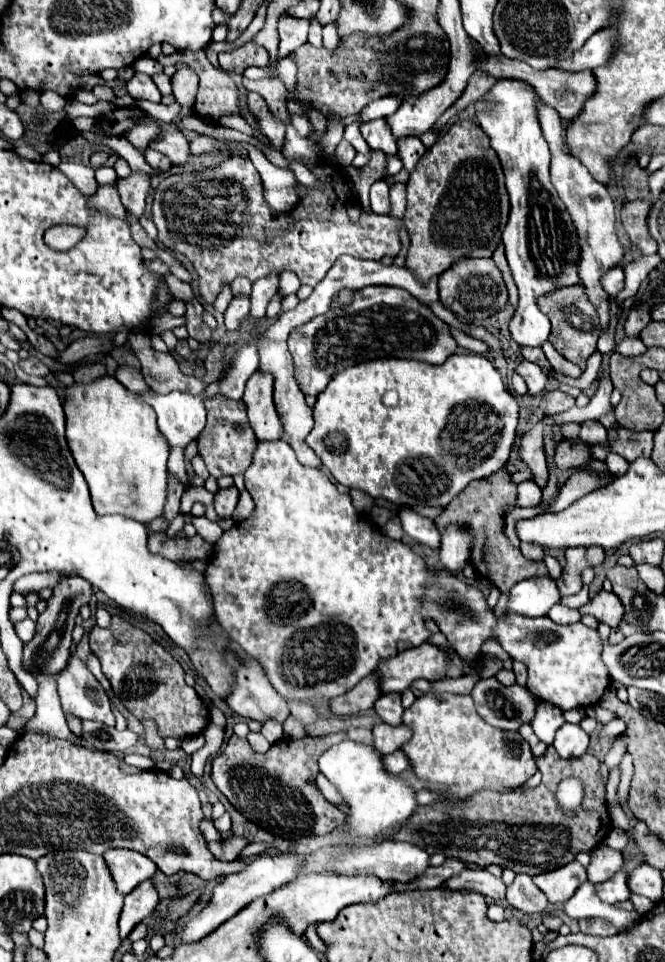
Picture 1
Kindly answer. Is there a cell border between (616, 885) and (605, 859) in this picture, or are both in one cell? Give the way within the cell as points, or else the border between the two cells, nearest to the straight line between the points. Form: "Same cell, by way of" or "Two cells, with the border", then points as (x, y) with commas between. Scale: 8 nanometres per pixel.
Two cells, with the border (594, 885), (609, 880), (609, 878), (611, 878), (613, 874), (616, 874), (622, 867), (624, 867), (625, 864)

